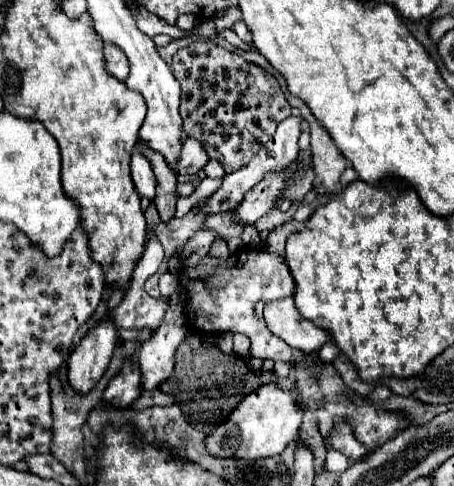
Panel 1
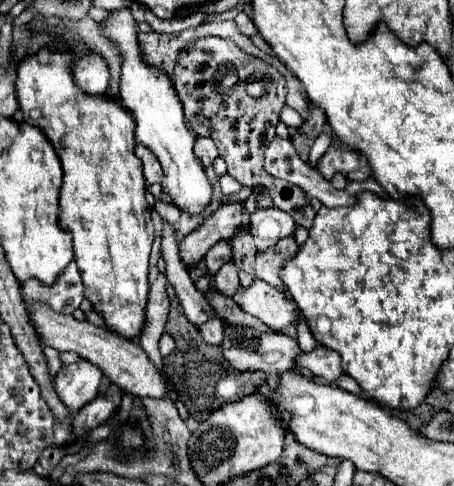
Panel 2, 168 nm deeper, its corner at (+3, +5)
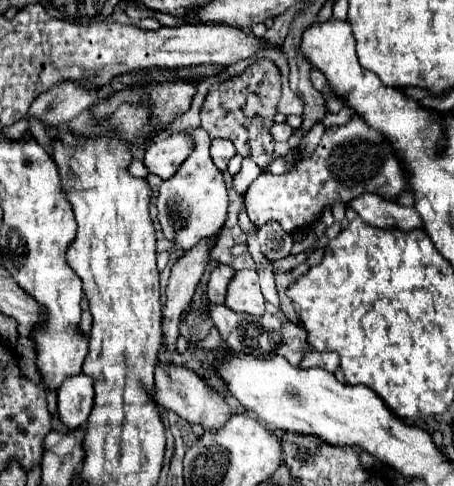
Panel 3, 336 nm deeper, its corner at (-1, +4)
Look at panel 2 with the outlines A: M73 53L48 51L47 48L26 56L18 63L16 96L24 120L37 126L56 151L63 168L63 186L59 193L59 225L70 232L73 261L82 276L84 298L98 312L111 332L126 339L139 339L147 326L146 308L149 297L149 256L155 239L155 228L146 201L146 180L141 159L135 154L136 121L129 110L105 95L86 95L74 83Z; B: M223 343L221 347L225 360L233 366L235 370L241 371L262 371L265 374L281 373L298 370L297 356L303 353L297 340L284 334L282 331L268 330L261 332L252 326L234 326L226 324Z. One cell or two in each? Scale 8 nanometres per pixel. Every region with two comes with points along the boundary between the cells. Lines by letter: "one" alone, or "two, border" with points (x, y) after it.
A: one
B: one

